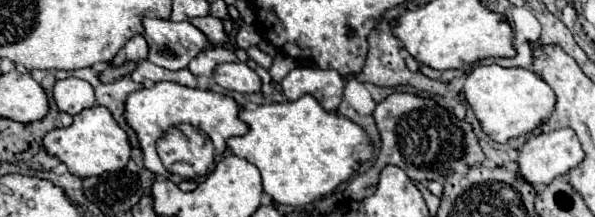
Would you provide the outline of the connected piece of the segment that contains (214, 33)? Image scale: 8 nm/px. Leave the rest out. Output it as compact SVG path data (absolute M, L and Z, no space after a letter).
M204 16L204 18L192 18L190 20L198 30L202 30L208 38L208 42L216 48L228 48L228 50L236 50L236 40L230 38L226 32L224 32L224 26L222 26L222 20L220 18L214 18L214 16Z

